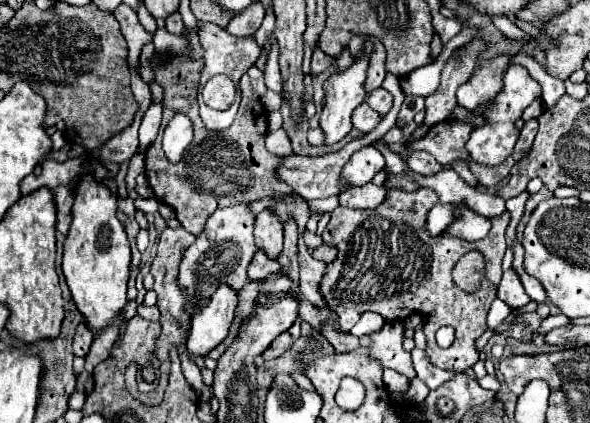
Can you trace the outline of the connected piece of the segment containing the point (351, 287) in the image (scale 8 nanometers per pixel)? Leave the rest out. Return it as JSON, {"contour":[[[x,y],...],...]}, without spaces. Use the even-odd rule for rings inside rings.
{"contour":[[[421,188],[413,194],[391,190],[387,200],[371,212],[343,206],[335,208],[321,238],[325,244],[337,248],[337,258],[325,266],[319,292],[329,310],[337,312],[341,318],[343,332],[349,332],[363,312],[377,312],[387,322],[405,320],[417,312],[435,316],[437,328],[455,328],[455,342],[447,350],[435,344],[435,348],[427,348],[427,354],[437,368],[463,372],[479,360],[475,340],[485,332],[485,318],[503,274],[501,260],[507,250],[505,228],[509,224],[509,214],[505,212],[501,218],[493,218],[493,228],[483,240],[465,242],[447,234],[433,238],[429,236],[425,222],[435,200],[437,192],[431,188]],[[471,250],[479,250],[485,256],[485,274],[481,278],[481,288],[469,294],[455,286],[451,270],[459,258]]]}

